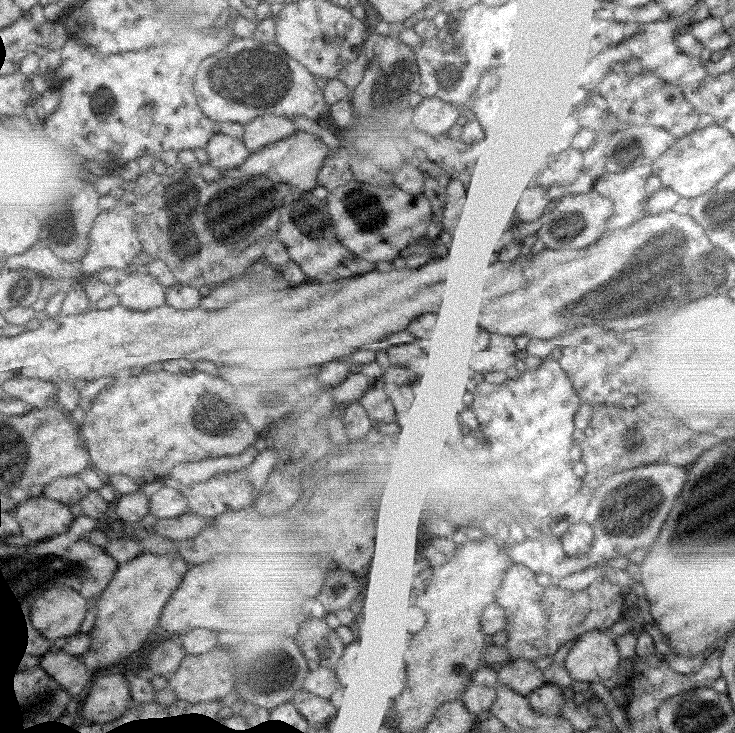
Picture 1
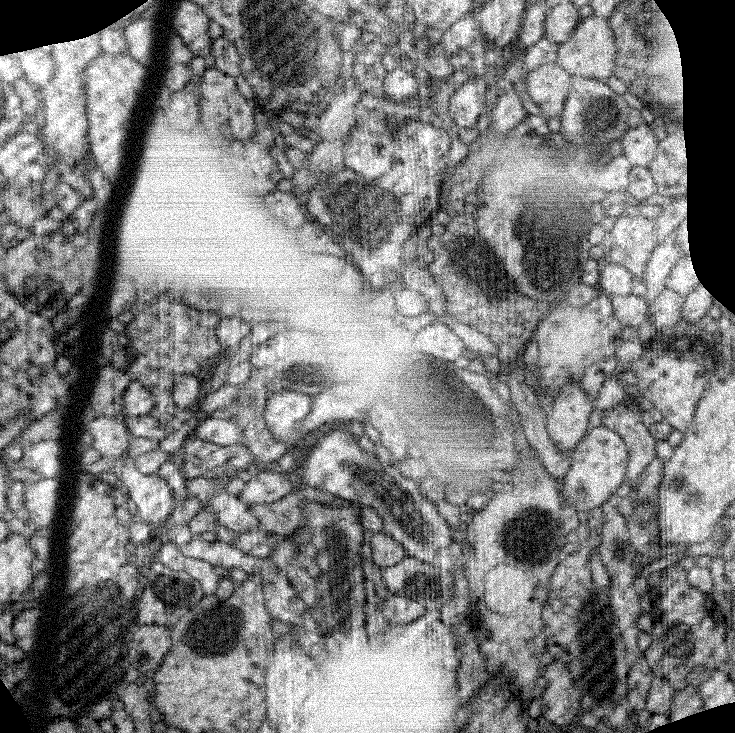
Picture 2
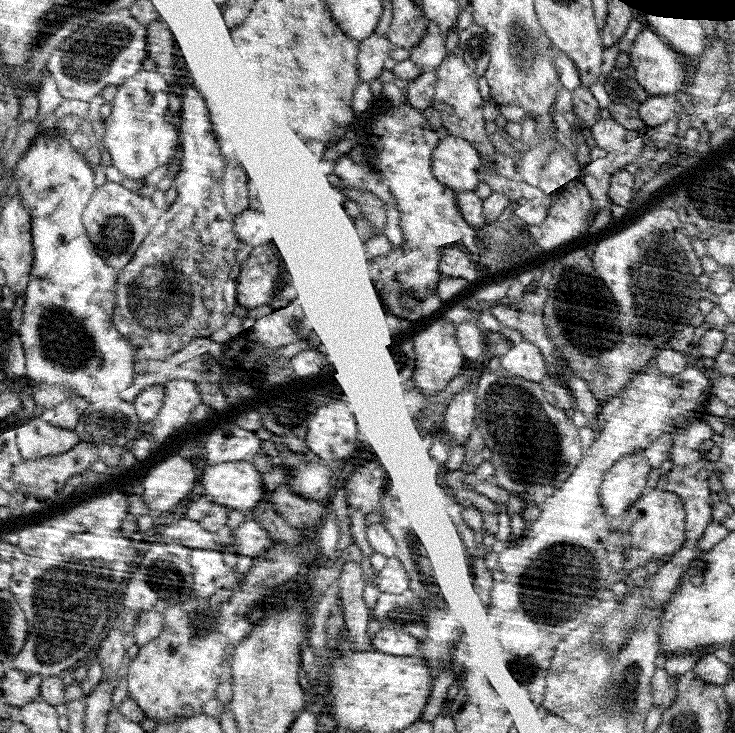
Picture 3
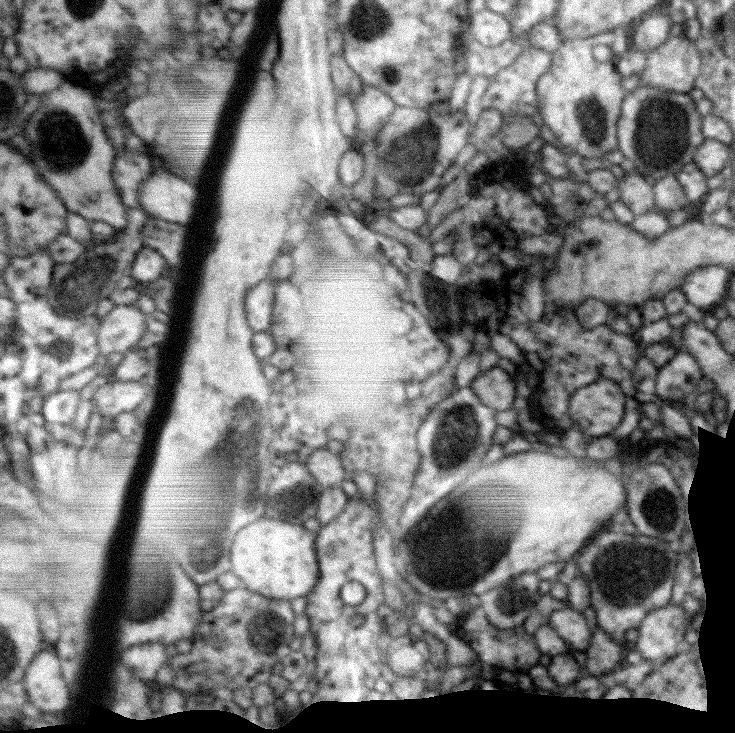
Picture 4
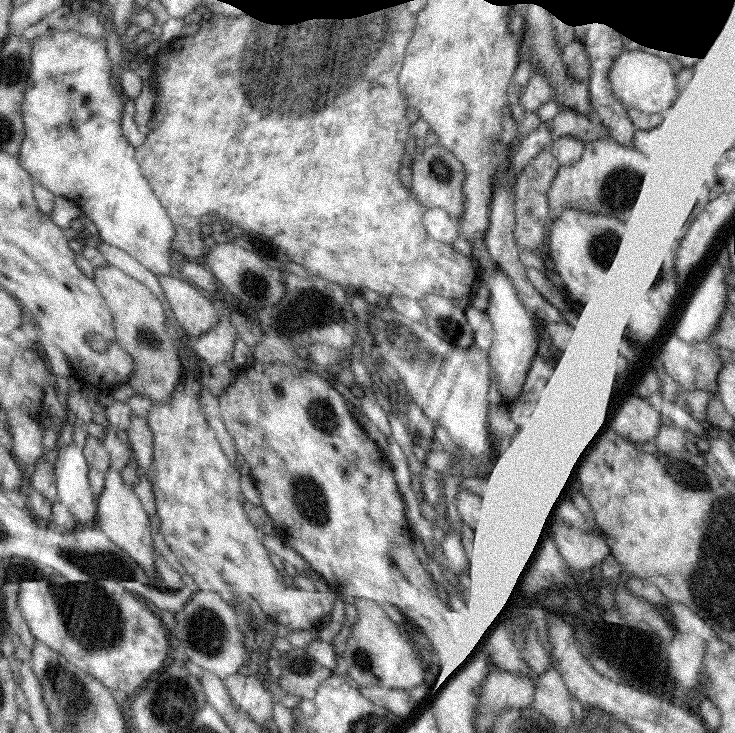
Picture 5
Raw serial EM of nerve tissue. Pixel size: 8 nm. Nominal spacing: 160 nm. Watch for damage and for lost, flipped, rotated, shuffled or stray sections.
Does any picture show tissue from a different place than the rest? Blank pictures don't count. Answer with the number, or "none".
5

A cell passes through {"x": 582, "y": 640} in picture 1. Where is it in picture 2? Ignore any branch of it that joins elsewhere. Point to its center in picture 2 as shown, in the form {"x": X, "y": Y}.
{"x": 597, "y": 463}

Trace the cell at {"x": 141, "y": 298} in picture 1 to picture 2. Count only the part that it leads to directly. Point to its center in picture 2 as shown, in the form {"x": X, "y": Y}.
{"x": 250, "y": 171}

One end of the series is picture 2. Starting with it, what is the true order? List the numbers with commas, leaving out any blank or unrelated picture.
2, 3, 4, 1

